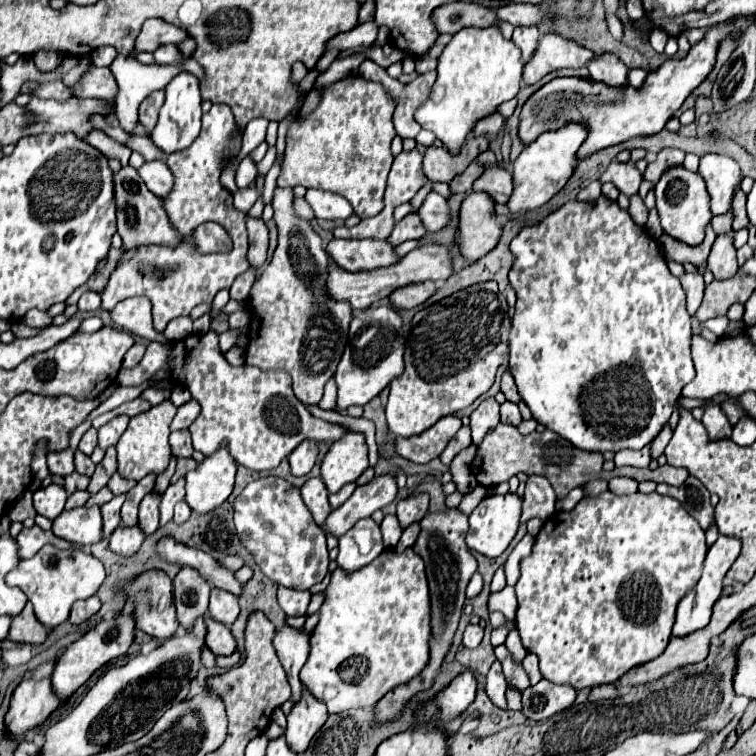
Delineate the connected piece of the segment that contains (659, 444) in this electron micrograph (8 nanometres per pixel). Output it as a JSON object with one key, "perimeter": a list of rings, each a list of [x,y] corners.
{"perimeter":[[[665,425],[663,433],[661,433],[659,437],[655,437],[655,441],[653,441],[653,445],[651,445],[651,459],[657,459],[659,455],[663,455],[669,439],[671,439],[671,429],[669,429],[669,425]]]}

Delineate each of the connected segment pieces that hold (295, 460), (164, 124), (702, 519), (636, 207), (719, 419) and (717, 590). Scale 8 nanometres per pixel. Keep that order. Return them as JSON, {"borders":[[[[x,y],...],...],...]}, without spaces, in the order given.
{"borders":[[[[303,441],[295,453],[291,453],[289,463],[291,463],[291,473],[293,475],[305,475],[313,469],[315,461],[317,461],[317,443],[315,441]]],[[[179,73],[167,89],[165,89],[165,103],[159,111],[159,121],[151,133],[151,141],[157,149],[171,155],[175,151],[187,149],[199,135],[201,129],[201,95],[199,95],[199,79],[191,73]]],[[[689,477],[681,487],[657,485],[655,491],[659,491],[661,495],[671,495],[673,499],[677,499],[689,511],[689,515],[697,519],[697,523],[703,531],[709,531],[709,527],[715,523],[713,505],[709,503],[709,491],[693,477]]],[[[639,195],[631,197],[629,215],[631,215],[631,219],[633,219],[637,225],[641,225],[641,227],[647,223],[647,207],[643,205],[643,201],[641,201],[641,197],[639,197]]],[[[681,397],[679,403],[685,407],[685,409],[695,409],[695,407],[703,407],[705,413],[703,413],[703,425],[709,433],[711,439],[729,439],[731,437],[731,423],[727,421],[725,413],[721,411],[721,407],[717,403],[711,403],[707,399],[685,399]]],[[[719,535],[719,539],[715,541],[715,545],[707,551],[703,569],[701,569],[701,579],[699,583],[681,599],[679,607],[677,607],[677,621],[673,625],[673,637],[685,637],[697,629],[703,629],[707,625],[707,621],[711,619],[711,611],[715,601],[721,597],[721,589],[723,589],[723,577],[729,571],[729,567],[733,565],[735,557],[739,555],[739,541],[735,541],[733,537],[723,537]]]]}

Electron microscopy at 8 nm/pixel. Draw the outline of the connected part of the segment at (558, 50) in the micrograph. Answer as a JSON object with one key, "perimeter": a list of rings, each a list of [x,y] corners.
{"perimeter":[[[551,31],[541,37],[535,57],[531,57],[531,61],[525,65],[523,81],[525,81],[525,85],[533,85],[551,71],[557,71],[563,67],[579,69],[579,67],[585,67],[595,57],[597,55],[591,53],[589,49],[585,49],[583,45],[579,45],[571,39],[565,39],[561,35],[555,35]]]}

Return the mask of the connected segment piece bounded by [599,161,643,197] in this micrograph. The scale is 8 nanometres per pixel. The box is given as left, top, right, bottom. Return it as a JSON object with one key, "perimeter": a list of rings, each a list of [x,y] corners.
{"perimeter":[[[613,161],[605,169],[605,173],[599,177],[599,181],[601,183],[613,183],[621,193],[625,193],[625,195],[631,197],[631,195],[637,193],[643,177],[641,177],[641,173],[635,169],[635,165],[631,161],[629,163],[617,163],[617,161]]]}

